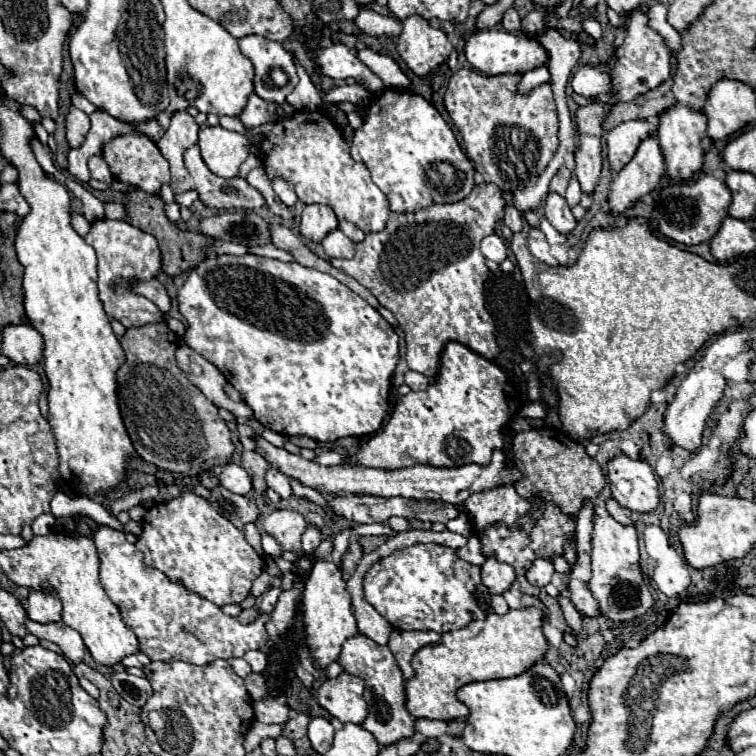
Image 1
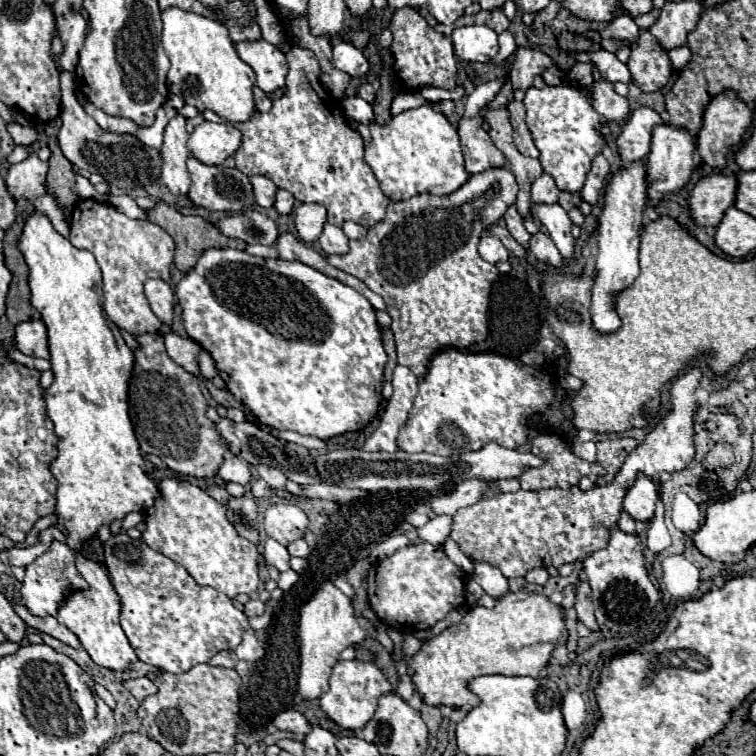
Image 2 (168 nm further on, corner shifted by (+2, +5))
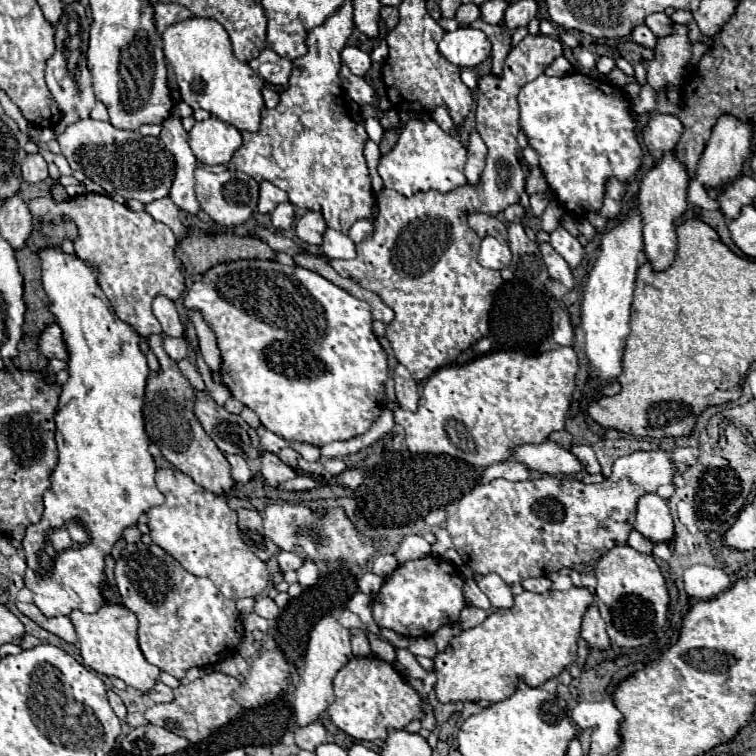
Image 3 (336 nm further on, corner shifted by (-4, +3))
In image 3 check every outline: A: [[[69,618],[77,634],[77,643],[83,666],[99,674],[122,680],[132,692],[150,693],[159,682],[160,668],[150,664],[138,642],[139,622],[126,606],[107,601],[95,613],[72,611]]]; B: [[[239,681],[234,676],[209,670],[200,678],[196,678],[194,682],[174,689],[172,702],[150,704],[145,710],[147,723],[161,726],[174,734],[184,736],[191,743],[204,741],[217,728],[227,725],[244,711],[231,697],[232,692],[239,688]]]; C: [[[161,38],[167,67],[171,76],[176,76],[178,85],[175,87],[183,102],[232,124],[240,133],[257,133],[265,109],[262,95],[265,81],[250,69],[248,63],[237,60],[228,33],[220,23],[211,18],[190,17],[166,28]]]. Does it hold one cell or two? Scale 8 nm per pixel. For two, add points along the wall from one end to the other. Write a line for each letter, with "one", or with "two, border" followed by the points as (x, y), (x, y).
A: one
B: one
C: one

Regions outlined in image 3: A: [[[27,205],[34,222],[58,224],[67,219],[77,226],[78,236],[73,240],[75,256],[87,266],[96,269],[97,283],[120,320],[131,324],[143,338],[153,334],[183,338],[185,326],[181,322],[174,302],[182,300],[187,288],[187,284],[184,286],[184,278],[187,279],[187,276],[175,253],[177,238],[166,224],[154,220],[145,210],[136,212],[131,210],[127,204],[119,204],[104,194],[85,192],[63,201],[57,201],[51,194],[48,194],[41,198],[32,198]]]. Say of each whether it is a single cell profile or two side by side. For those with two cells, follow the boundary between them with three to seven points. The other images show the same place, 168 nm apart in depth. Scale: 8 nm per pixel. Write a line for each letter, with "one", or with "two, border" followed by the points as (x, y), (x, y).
A: two, border (174, 301), (167, 296), (158, 295), (151, 302), (151, 313), (159, 323), (163, 335)

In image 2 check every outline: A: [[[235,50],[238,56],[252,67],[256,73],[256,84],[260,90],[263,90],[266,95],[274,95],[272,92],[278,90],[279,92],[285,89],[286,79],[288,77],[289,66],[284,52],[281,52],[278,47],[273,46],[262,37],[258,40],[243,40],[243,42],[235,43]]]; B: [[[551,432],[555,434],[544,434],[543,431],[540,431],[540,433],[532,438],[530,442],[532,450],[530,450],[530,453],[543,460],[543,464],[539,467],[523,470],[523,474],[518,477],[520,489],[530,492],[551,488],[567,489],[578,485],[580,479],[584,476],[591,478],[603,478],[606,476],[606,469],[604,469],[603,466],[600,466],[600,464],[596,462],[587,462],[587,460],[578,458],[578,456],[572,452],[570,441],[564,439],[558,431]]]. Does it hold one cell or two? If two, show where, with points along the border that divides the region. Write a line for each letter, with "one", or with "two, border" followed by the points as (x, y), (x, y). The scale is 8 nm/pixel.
A: one
B: one

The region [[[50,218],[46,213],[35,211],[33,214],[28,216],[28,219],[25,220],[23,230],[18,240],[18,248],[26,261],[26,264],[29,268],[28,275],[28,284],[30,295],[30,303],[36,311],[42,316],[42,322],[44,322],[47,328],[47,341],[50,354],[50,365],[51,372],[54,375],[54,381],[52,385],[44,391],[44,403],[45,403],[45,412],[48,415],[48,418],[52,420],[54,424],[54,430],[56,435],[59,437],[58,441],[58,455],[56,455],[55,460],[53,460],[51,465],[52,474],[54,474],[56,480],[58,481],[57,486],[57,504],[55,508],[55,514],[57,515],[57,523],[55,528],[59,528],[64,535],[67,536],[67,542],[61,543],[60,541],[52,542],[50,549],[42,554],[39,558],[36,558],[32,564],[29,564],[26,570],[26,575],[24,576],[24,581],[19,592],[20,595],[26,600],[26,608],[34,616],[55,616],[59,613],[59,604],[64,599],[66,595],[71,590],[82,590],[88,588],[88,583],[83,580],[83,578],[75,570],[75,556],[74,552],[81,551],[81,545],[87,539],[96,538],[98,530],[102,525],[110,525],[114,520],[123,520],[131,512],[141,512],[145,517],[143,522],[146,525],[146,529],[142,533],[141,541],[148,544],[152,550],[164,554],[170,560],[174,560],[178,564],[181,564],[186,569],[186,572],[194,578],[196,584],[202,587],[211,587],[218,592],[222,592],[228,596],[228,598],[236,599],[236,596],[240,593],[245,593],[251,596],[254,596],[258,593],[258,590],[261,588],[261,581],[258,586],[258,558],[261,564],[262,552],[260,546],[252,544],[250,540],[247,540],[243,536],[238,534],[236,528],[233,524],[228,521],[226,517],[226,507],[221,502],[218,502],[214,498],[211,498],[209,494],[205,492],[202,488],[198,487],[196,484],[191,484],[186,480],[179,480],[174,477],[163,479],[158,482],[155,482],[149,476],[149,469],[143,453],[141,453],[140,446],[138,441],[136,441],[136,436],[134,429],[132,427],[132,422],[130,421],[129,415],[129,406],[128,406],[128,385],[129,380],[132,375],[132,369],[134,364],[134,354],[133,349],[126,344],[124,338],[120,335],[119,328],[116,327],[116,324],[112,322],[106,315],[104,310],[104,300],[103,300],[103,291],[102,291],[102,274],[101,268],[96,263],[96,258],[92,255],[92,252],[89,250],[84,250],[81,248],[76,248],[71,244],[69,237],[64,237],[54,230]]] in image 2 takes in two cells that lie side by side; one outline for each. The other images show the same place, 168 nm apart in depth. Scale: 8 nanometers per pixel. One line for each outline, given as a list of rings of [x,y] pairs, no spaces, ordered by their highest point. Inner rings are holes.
[[[35,211],[33,214],[28,216],[28,219],[25,220],[23,230],[18,240],[18,248],[26,261],[26,264],[29,268],[28,275],[28,284],[30,295],[30,303],[36,311],[42,316],[42,322],[44,322],[47,328],[47,341],[50,354],[50,365],[51,372],[54,375],[54,381],[52,385],[44,391],[44,403],[45,403],[45,412],[48,415],[48,418],[52,420],[54,424],[54,430],[56,435],[59,437],[58,441],[58,455],[56,455],[55,460],[53,460],[51,465],[52,474],[54,474],[56,480],[58,481],[57,486],[57,504],[55,508],[55,514],[57,515],[57,523],[55,528],[59,528],[64,535],[67,536],[67,542],[61,543],[60,541],[52,542],[50,549],[42,554],[39,558],[36,558],[32,564],[29,564],[26,570],[26,575],[24,576],[24,581],[19,592],[20,595],[26,600],[26,608],[34,616],[55,616],[59,613],[59,604],[64,599],[66,595],[71,590],[82,590],[88,588],[88,583],[83,580],[83,578],[75,570],[75,556],[74,552],[81,551],[81,545],[87,539],[96,538],[98,530],[102,525],[110,525],[114,520],[123,520],[131,512],[141,512],[142,515],[145,515],[148,508],[152,507],[154,501],[159,495],[159,485],[158,482],[155,482],[149,476],[149,469],[143,453],[141,453],[140,446],[138,441],[136,441],[136,436],[134,429],[132,427],[132,422],[130,421],[129,415],[129,406],[128,406],[128,385],[129,380],[132,375],[132,369],[134,364],[134,354],[133,349],[126,344],[124,338],[120,335],[119,328],[116,327],[116,324],[112,322],[106,315],[104,310],[104,300],[103,300],[103,291],[102,291],[102,274],[101,268],[96,263],[96,258],[92,255],[92,252],[89,250],[84,250],[81,248],[76,248],[71,244],[69,237],[64,237],[54,230],[50,218],[46,213]]]
[[[172,477],[158,481],[158,485],[159,495],[143,518],[146,529],[141,541],[184,566],[199,586],[214,588],[231,599],[240,593],[256,595],[261,588],[261,581],[258,586],[261,548],[238,534],[226,517],[225,505],[186,480]]]

